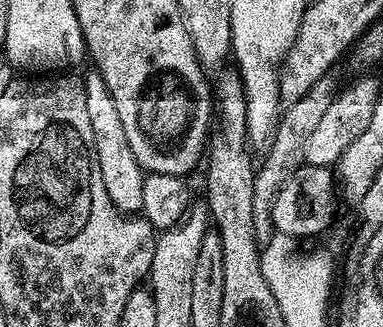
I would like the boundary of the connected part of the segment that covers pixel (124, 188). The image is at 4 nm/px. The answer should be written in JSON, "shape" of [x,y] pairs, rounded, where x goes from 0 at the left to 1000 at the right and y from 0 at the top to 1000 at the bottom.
{"shape":[[[235,217],[219,235],[225,266],[225,324],[230,364],[240,376],[240,437],[251,450],[251,486],[261,498],[261,547],[272,547],[272,584],[282,584],[282,609],[311,645],[350,657],[368,642],[376,575],[376,520],[355,498],[355,474],[345,474],[345,450],[334,450],[334,422],[324,416],[324,385],[313,376],[313,352],[303,343],[303,315],[292,315],[292,291],[253,217]]]}

